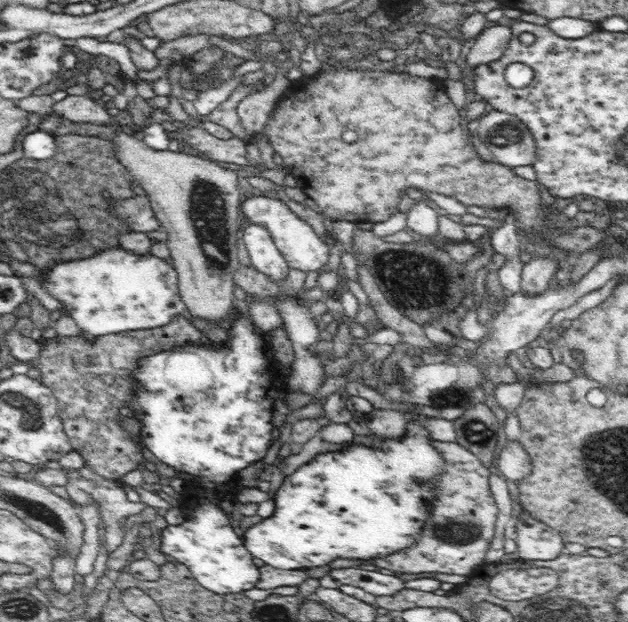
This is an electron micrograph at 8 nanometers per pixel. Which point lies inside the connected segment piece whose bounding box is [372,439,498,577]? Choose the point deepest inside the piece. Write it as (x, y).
(455, 541)

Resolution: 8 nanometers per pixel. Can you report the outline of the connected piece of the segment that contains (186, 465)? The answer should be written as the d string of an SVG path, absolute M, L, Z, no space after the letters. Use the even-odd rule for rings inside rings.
M238 316L230 322L227 347L204 347L194 343L184 343L139 360L134 370L137 393L128 401L128 408L133 410L136 420L141 422L140 435L144 446L160 460L174 467L178 472L198 477L198 487L184 492L182 509L185 521L181 525L168 525L160 530L160 551L172 556L179 564L189 568L190 574L208 591L216 595L238 595L254 588L260 580L259 567L252 560L252 555L244 547L242 534L230 526L230 521L220 509L218 502L224 497L236 494L220 492L220 486L238 483L238 473L266 456L272 444L272 410L277 393L286 387L282 380L280 363L270 362L264 354L266 343L264 334L260 336L255 324L247 316ZM192 496L193 501L186 497Z

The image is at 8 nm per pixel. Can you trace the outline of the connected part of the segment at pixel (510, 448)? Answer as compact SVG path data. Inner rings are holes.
M507 440L497 460L501 477L506 481L518 483L533 472L532 461L528 451L520 441Z

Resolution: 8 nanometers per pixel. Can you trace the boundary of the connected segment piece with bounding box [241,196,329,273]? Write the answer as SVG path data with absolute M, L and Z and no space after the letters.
M254 196L241 204L241 213L248 217L254 225L264 227L273 238L273 241L287 261L290 268L303 272L318 271L329 262L329 247L322 237L318 237L312 226L299 218L282 200Z

